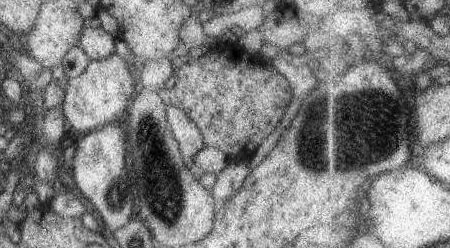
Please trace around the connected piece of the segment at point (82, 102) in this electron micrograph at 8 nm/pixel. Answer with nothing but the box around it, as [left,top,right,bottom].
[61,54,134,132]

